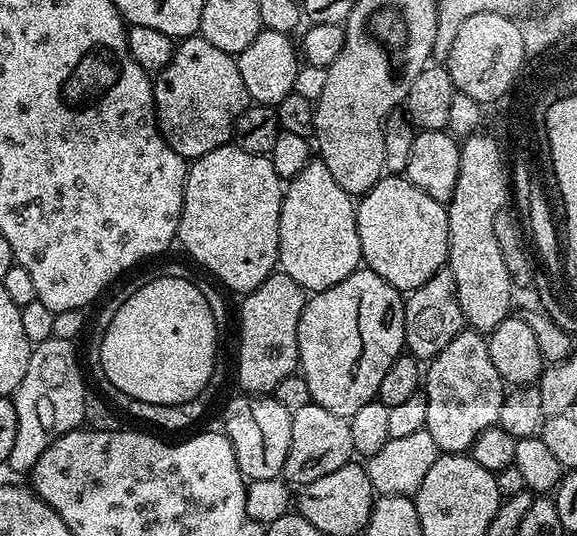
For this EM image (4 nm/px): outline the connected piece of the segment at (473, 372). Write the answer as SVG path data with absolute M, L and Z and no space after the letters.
M463 330L455 338L451 338L451 342L447 342L447 346L443 346L443 350L439 350L439 354L428 361L427 367L423 372L423 391L427 398L427 422L424 431L431 434L431 438L435 438L435 446L445 454L465 454L470 451L475 442L475 438L479 438L479 434L483 434L483 430L498 427L500 418L500 407L503 406L507 393L507 385L502 380L499 370L495 370L495 362L491 362L491 354L489 353L488 339L482 333L474 330Z

